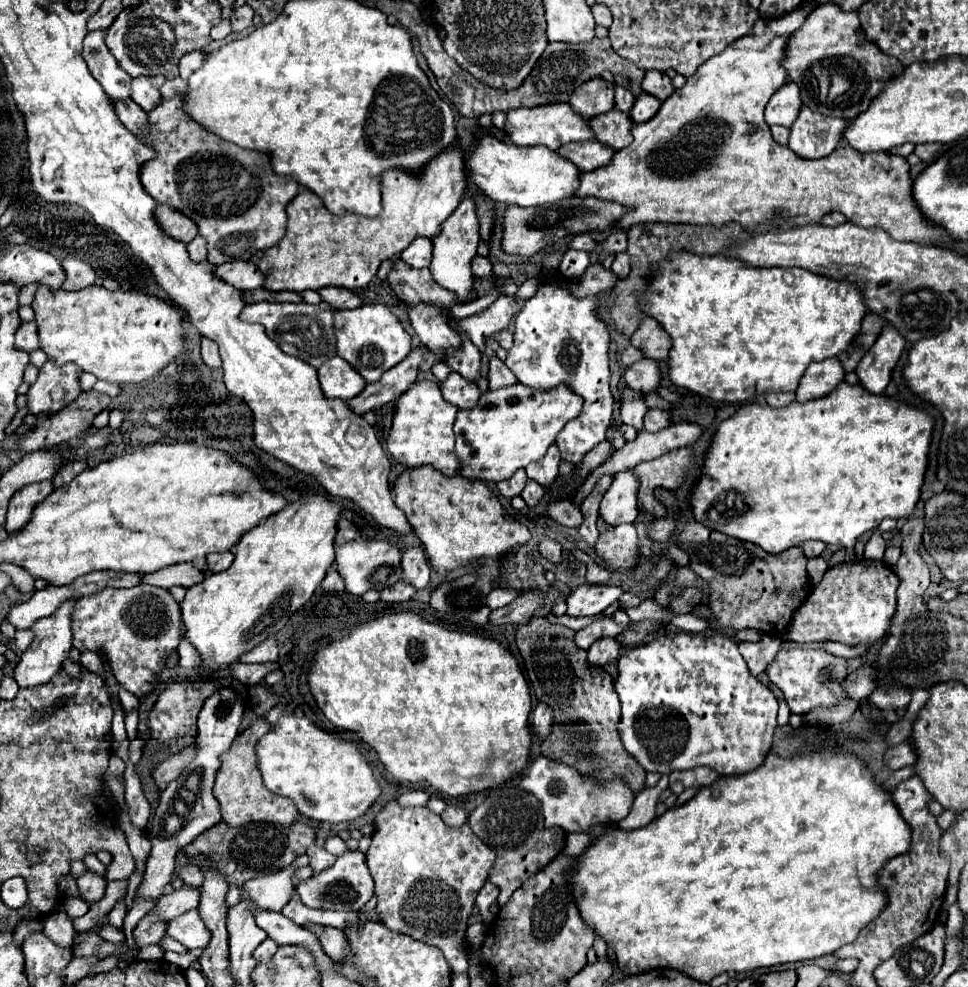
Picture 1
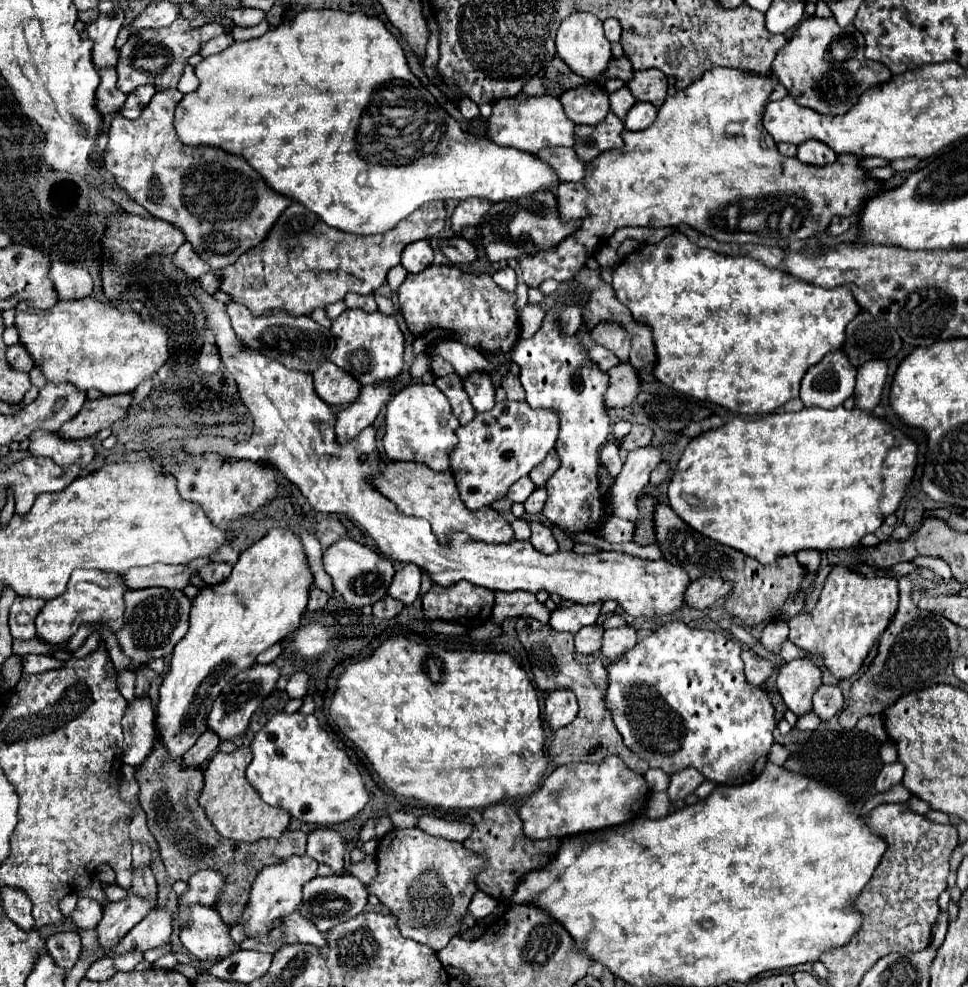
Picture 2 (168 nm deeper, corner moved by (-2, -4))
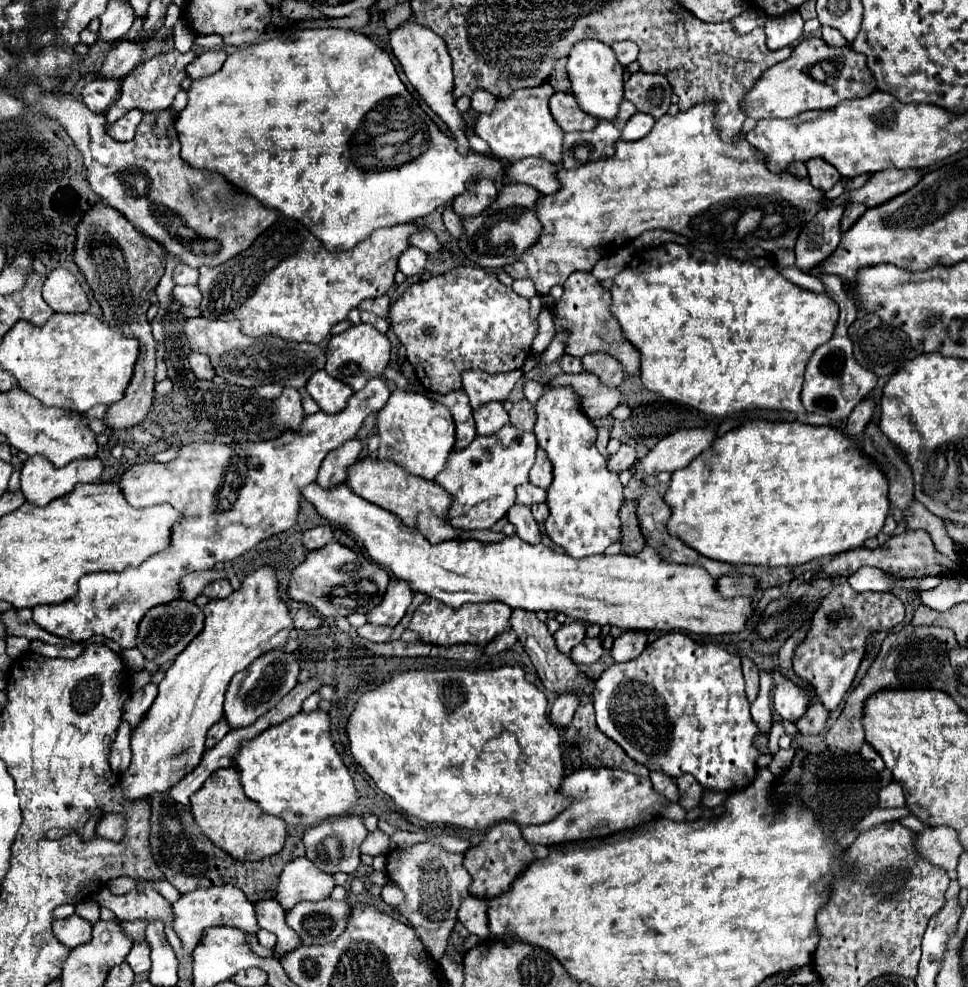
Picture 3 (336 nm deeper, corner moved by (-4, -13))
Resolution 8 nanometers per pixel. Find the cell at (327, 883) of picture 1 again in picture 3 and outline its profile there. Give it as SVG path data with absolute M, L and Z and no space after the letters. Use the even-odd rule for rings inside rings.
M324 898L318 902L300 902L288 914L288 926L300 934L302 944L328 944L338 938L352 916L348 900Z

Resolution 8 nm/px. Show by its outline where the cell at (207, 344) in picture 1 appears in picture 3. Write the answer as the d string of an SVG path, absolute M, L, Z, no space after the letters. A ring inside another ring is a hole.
M194 352L194 354L190 354L188 360L190 360L192 372L194 372L198 378L202 378L202 380L212 380L212 378L214 378L216 372L214 372L208 356L204 356L204 354L200 354L200 352Z

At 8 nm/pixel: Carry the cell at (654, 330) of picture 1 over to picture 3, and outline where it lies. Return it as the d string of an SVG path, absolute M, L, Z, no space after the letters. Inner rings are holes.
M572 272L568 280L564 282L562 298L556 302L556 310L554 310L556 330L570 332L568 342L566 342L566 354L582 358L584 354L602 350L602 352L616 356L628 374L638 374L640 372L640 352L636 350L636 346L632 346L624 338L624 332L618 320L612 318L614 314L610 312L610 304L612 304L610 290L602 288L600 282L590 272Z

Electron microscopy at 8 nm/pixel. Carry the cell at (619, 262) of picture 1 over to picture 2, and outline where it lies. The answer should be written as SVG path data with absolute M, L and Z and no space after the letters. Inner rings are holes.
M672 233L668 237L664 237L660 243L656 245L640 245L634 253L630 253L624 261L620 261L620 265L614 269L612 273L612 287L618 295L618 299L630 309L634 321L644 323L652 329L652 339L654 339L654 347L656 347L656 365L654 365L654 377L658 381L662 381L664 385L668 385L674 391L700 399L700 401L710 401L716 403L728 411L734 413L742 413L742 415L764 415L764 413L772 413L774 409L782 407L786 401L798 397L798 389L800 389L800 381L804 377L804 373L816 365L828 351L840 349L844 343L844 329L850 323L850 319L860 311L858 303L854 301L850 289L822 289L816 287L808 281L798 281L796 277L790 277L790 273L786 273L784 269L772 269L766 267L764 263L750 259L750 257L726 257L720 253L714 253L710 249L700 249L698 245L690 243L686 235L682 233Z

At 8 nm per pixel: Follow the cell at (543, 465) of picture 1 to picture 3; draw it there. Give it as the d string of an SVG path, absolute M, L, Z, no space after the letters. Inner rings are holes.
M538 450L536 452L536 462L530 470L530 482L534 486L540 486L540 488L548 488L554 480L554 466L550 464L548 456L544 454L544 450Z

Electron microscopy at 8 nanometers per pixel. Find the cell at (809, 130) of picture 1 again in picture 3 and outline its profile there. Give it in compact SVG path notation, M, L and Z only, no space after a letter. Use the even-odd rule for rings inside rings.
M822 158L808 160L806 168L808 168L808 176L810 176L812 186L822 188L822 190L830 190L840 178L840 172L832 164L822 160Z

